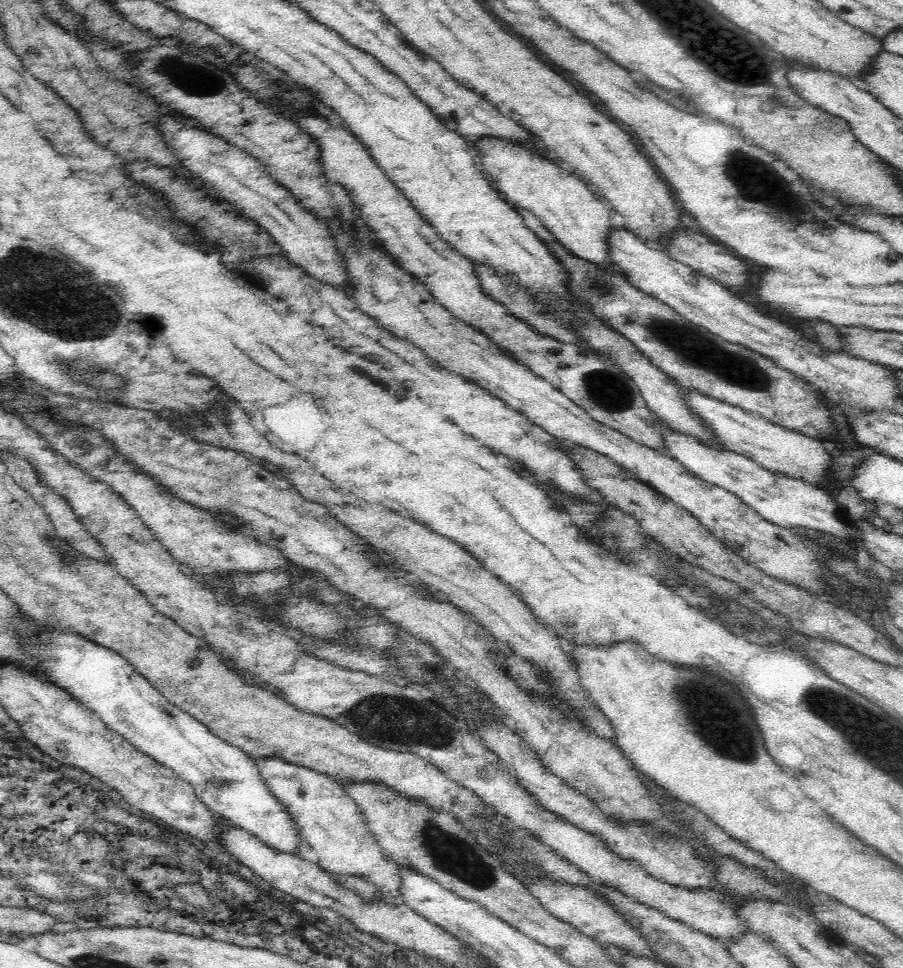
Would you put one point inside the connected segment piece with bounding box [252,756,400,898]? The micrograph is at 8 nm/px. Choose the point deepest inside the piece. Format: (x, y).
(320, 810)

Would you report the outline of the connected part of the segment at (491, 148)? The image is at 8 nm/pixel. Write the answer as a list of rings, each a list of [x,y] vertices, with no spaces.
[[[479,136],[472,143],[472,150],[480,158],[483,169],[496,180],[496,188],[506,196],[506,200],[518,208],[536,214],[542,226],[551,232],[555,241],[572,256],[601,268],[612,266],[620,273],[610,256],[608,240],[614,228],[610,220],[610,210],[588,190],[582,180],[578,180],[566,170],[560,170],[560,166],[556,166],[551,158],[544,160],[544,156],[530,150],[530,146],[526,144],[502,140],[496,136]]]

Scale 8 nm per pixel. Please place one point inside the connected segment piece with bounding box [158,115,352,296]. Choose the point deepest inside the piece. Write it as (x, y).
(306, 241)

